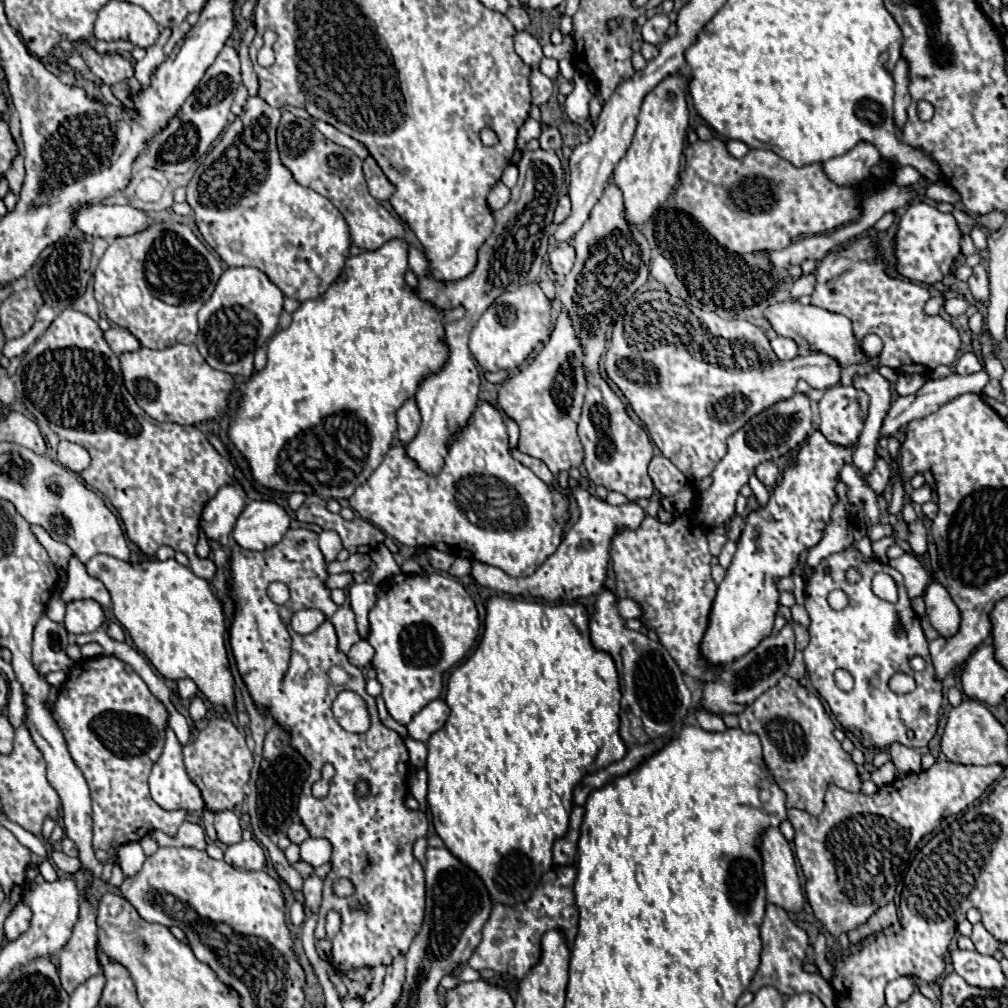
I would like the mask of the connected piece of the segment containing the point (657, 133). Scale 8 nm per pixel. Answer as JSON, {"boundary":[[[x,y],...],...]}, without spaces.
{"boundary":[[[668,76],[644,96],[632,144],[612,172],[614,184],[624,194],[624,218],[632,226],[644,226],[652,218],[652,214],[666,202],[668,194],[678,182],[680,156],[688,128],[688,106],[684,90],[684,76]]]}

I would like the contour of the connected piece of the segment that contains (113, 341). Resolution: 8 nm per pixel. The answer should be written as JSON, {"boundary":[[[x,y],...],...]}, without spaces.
{"boundary":[[[114,326],[106,332],[106,342],[110,344],[110,348],[116,352],[116,354],[124,354],[124,352],[136,352],[142,348],[140,340],[128,332],[126,328],[120,328],[120,326]]]}

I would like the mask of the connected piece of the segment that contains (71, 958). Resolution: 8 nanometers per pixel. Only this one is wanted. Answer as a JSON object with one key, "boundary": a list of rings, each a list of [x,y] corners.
{"boundary":[[[86,898],[80,904],[78,922],[74,924],[72,938],[62,948],[58,956],[58,974],[64,990],[72,994],[78,984],[102,972],[98,962],[98,928],[96,928],[96,908]]]}

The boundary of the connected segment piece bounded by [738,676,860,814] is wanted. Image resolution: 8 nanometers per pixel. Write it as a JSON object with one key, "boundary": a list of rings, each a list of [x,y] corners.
{"boundary":[[[784,676],[774,688],[764,692],[760,698],[756,698],[742,714],[738,714],[740,730],[748,734],[756,734],[762,744],[764,752],[764,764],[776,784],[786,792],[786,806],[788,808],[800,808],[808,814],[820,814],[824,806],[824,792],[828,784],[836,784],[844,790],[858,792],[860,790],[860,778],[856,772],[856,766],[852,758],[842,750],[840,742],[834,738],[834,724],[824,710],[824,704],[816,694],[810,694],[804,686],[800,686],[794,678]]]}

